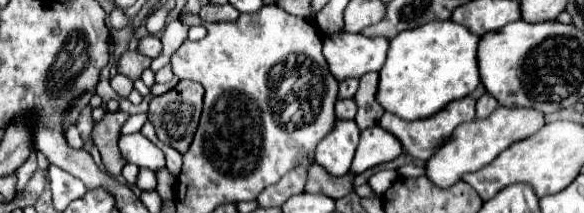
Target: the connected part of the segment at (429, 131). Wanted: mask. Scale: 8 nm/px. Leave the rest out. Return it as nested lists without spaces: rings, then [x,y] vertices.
[[[463,97],[463,99],[457,99],[455,103],[449,103],[443,111],[439,111],[439,115],[431,115],[431,119],[419,119],[419,121],[403,121],[391,113],[385,113],[381,119],[379,119],[379,125],[389,131],[391,135],[395,135],[403,147],[403,151],[407,155],[411,155],[413,159],[421,159],[421,161],[427,161],[451,135],[451,131],[459,125],[459,123],[465,123],[465,121],[471,121],[475,117],[475,101],[471,97]]]

